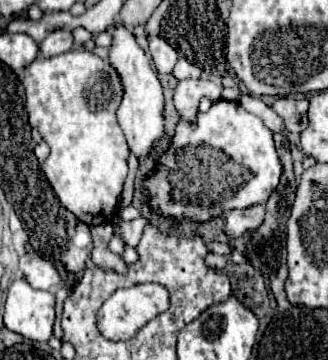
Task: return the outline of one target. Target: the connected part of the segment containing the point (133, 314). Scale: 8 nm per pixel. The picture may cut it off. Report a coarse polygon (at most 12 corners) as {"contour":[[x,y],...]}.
{"contour":[[161,284],[117,290],[97,312],[103,338],[133,338],[169,308]]}

